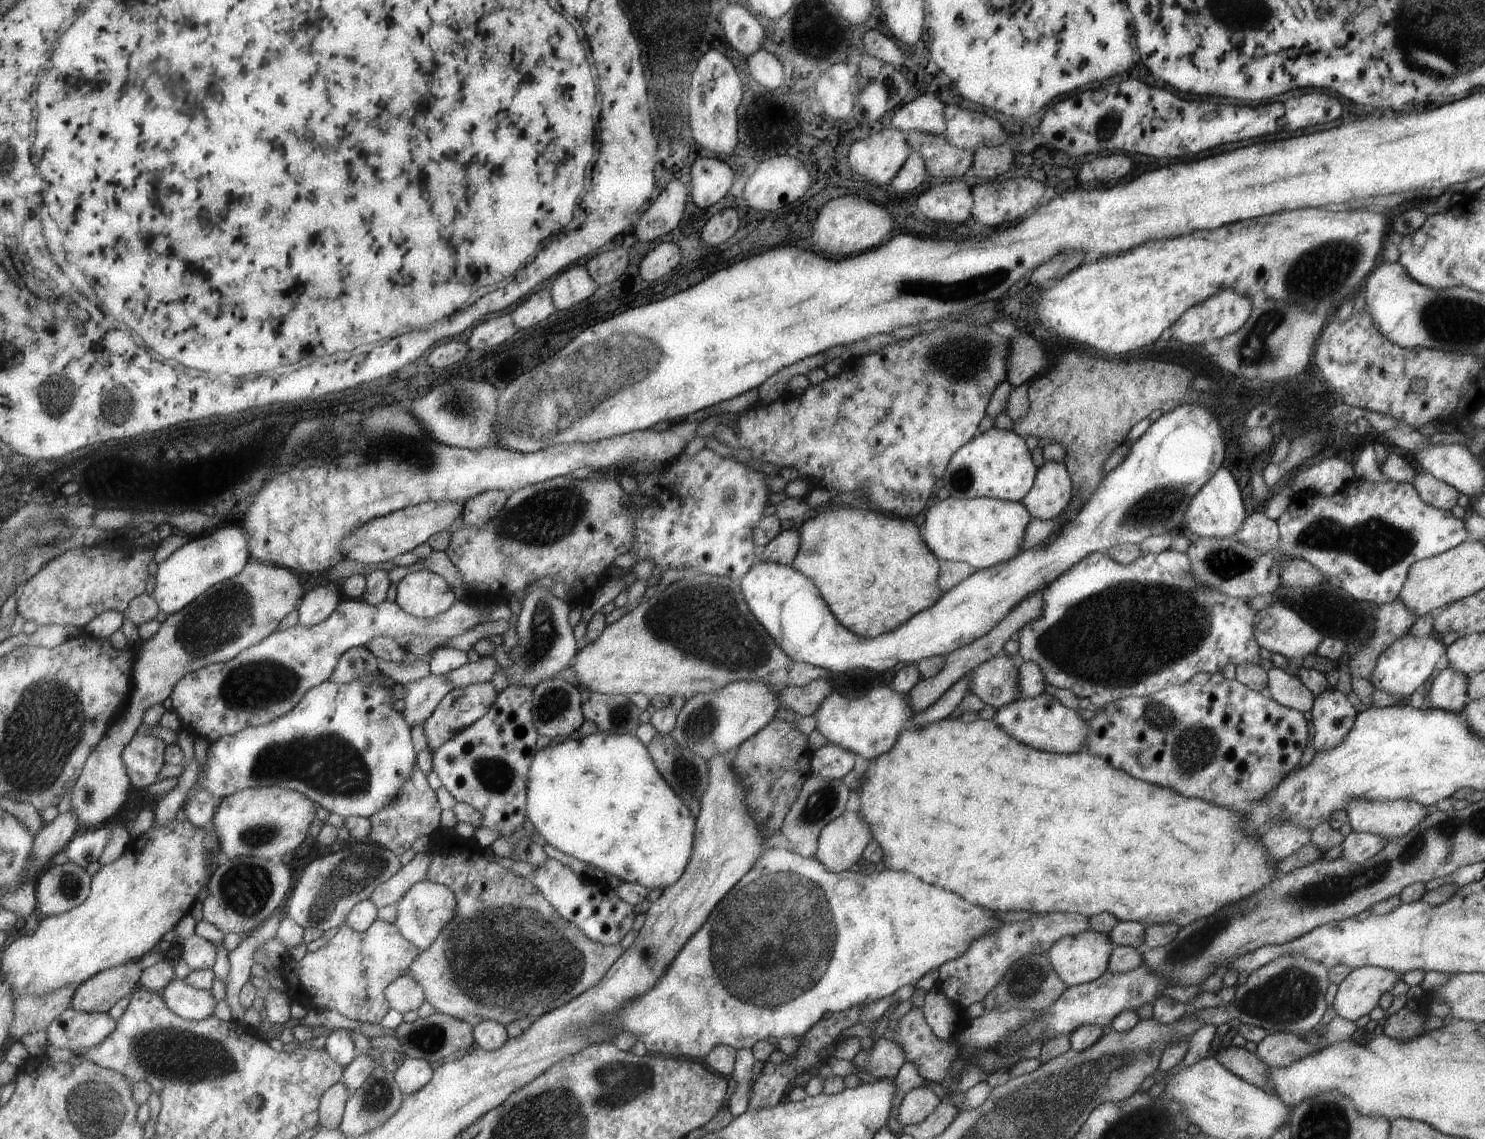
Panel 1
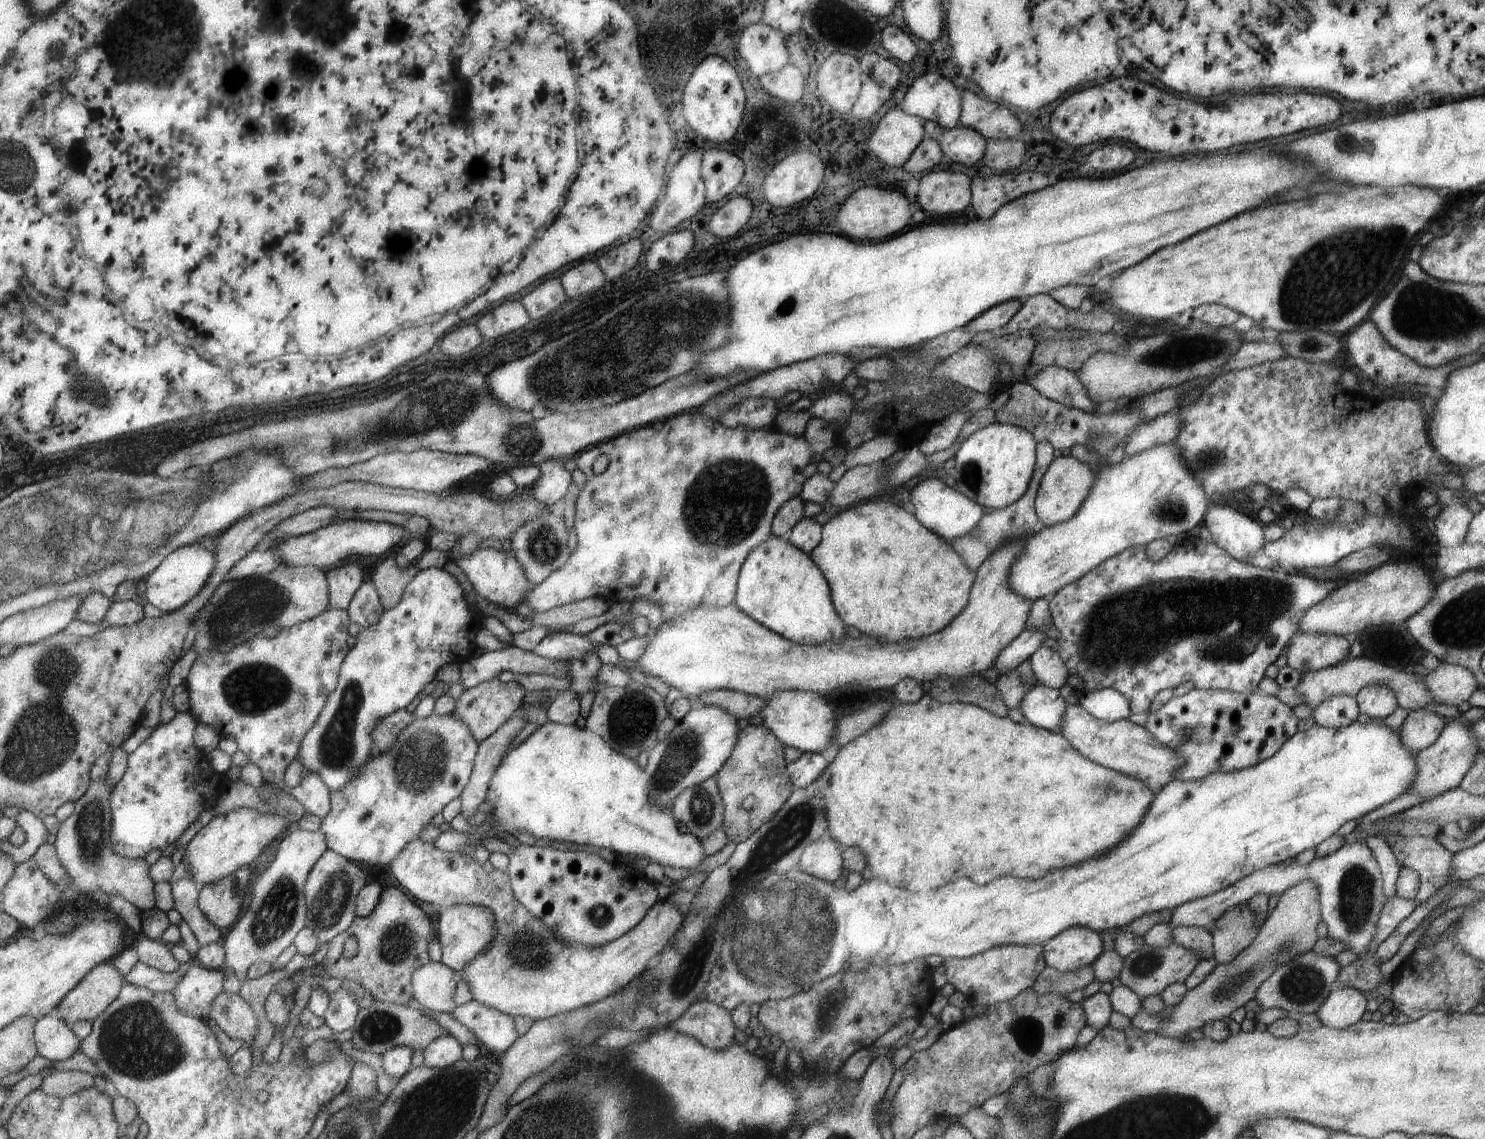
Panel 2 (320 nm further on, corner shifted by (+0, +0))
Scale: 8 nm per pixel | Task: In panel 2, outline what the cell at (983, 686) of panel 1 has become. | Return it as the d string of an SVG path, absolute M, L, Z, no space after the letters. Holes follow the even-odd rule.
M1041 684L1031 686L1031 690L1027 690L1019 702L1019 710L1027 723L1053 733L1059 733L1065 706L1067 704L1057 690Z

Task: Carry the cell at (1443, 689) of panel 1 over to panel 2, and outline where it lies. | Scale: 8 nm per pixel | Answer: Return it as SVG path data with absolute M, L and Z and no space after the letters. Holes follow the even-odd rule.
M1423 708L1410 711L1398 730L1402 746L1407 746L1411 754L1419 753L1437 741L1446 722L1442 716Z

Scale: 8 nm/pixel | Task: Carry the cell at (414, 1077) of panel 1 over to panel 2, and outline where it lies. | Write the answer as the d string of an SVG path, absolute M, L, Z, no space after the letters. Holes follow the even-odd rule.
M447 1034L443 1038L437 1038L435 1042L431 1042L431 1046L427 1046L424 1052L424 1063L431 1068L451 1068L463 1058L463 1044Z

